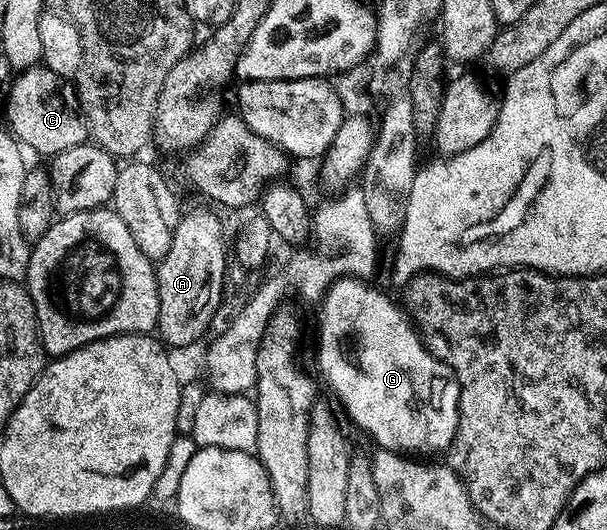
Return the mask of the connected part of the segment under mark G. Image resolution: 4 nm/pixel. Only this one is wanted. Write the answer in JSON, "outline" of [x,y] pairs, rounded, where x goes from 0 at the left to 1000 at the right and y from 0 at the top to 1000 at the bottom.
{"outline":[[[570,525],[562,530],[560,540],[563,540],[563,551],[554,551],[554,547],[544,547],[537,551],[534,558],[530,558],[527,566],[527,577],[530,577],[530,583],[524,589],[524,702],[527,708],[532,709],[534,715],[537,715],[537,725],[540,730],[545,732],[547,738],[552,740],[554,745],[557,745],[557,755],[560,760],[563,760],[563,770],[567,775],[572,777],[573,783],[577,783],[577,792],[580,798],[585,800],[590,808],[598,808],[600,813],[605,815],[606,821],[611,823],[613,828],[618,830],[619,836],[623,836],[621,843],[624,847],[634,849],[638,853],[652,853],[657,857],[695,857],[689,853],[728,853],[733,855],[736,847],[740,847],[740,842],[743,834],[748,830],[748,821],[751,819],[751,811],[755,809],[755,758],[761,753],[761,726],[755,723],[755,711],[750,709],[748,698],[736,691],[730,679],[720,679],[718,674],[715,674],[708,666],[708,658],[702,655],[700,649],[695,645],[695,636],[677,598],[671,594],[667,587],[661,579],[656,581],[652,575],[647,574],[646,568],[641,566],[639,560],[634,558],[633,553],[628,551],[623,543],[614,543],[613,534],[605,532],[601,526],[588,526],[588,525]]]}

